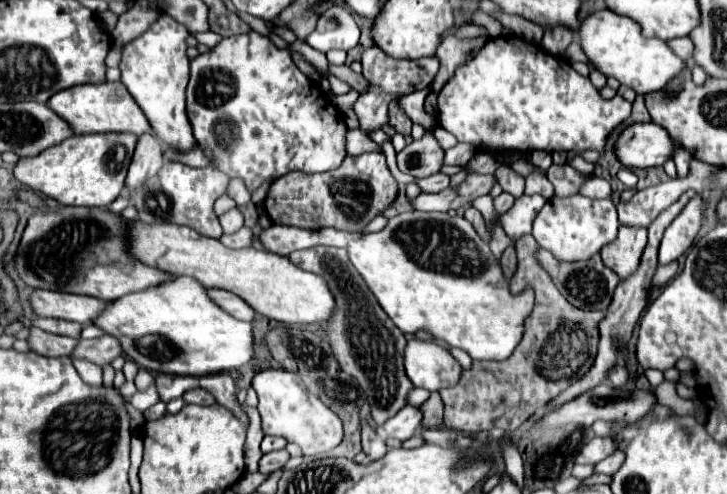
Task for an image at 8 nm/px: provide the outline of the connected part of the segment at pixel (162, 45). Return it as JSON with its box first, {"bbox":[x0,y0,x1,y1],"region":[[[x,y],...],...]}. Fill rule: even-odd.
{"bbox":[119,14,197,152],"region":[[[163,14],[145,34],[125,46],[119,64],[121,82],[137,100],[139,108],[143,108],[153,132],[175,152],[189,152],[197,144],[185,114],[185,88],[189,80],[189,58],[185,54],[187,36],[189,32],[183,24]]]}

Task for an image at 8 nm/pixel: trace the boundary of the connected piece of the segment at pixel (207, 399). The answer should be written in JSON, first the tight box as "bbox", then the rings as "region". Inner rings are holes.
{"bbox":[183,390,215,406],"region":[[[187,390],[185,394],[183,394],[183,400],[187,402],[187,404],[201,404],[201,406],[211,406],[211,404],[215,404],[215,398],[207,392],[207,390]]]}

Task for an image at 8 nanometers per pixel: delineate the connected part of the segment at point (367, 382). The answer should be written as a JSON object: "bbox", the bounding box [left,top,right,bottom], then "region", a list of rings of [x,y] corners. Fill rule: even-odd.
{"bbox":[289,246,413,424],"region":[[[317,246],[293,252],[289,254],[289,260],[303,270],[319,272],[329,284],[329,290],[337,300],[337,312],[333,312],[333,320],[325,324],[329,346],[333,348],[343,372],[349,372],[349,376],[361,384],[375,424],[385,424],[385,420],[393,418],[407,404],[407,396],[413,390],[403,368],[403,352],[407,344],[403,332],[389,320],[389,316],[385,316],[385,312],[381,312],[377,298],[365,288],[365,280],[361,280],[361,274],[353,264],[349,264],[347,250]]]}

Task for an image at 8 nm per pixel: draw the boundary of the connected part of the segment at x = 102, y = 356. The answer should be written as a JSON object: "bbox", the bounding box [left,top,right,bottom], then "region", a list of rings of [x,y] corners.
{"bbox":[71,336,121,366],"region":[[[101,336],[97,340],[79,340],[77,348],[73,348],[71,360],[89,360],[97,366],[111,364],[121,354],[121,344],[113,336]]]}

